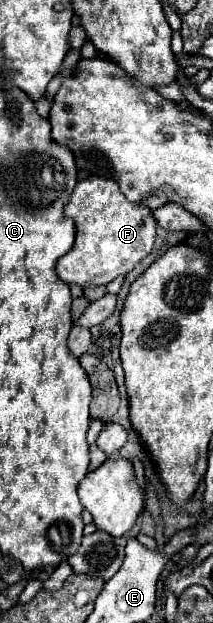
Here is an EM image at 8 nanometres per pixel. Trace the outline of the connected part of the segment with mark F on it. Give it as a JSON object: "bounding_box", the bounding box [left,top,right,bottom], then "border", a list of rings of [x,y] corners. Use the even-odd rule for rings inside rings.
{"bounding_box":[57,175,157,285],"border":[[[89,175],[79,181],[65,205],[65,215],[75,221],[77,237],[73,249],[57,261],[57,275],[69,285],[107,285],[115,277],[127,275],[153,249],[157,221],[153,219],[151,209],[127,201],[113,179]]]}

